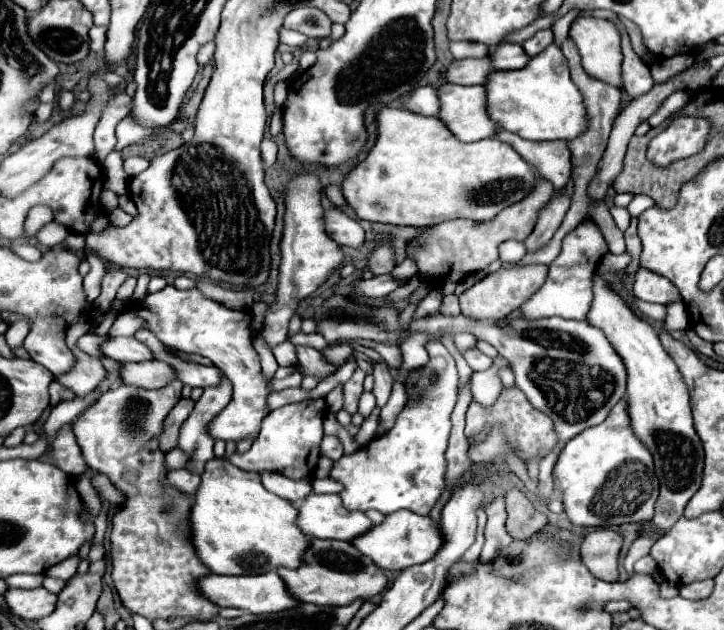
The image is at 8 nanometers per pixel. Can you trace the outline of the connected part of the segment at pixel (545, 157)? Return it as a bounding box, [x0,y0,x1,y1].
[496,129,572,191]

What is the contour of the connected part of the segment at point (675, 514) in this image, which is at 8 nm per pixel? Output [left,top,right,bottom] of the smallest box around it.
[588,273,704,535]

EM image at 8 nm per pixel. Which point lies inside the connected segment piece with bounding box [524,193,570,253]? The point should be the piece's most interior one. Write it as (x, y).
(551, 216)

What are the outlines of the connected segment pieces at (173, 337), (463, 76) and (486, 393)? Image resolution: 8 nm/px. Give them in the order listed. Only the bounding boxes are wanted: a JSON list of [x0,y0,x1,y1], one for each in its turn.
[[108,285,272,441],[448,57,494,85],[472,357,510,407]]

